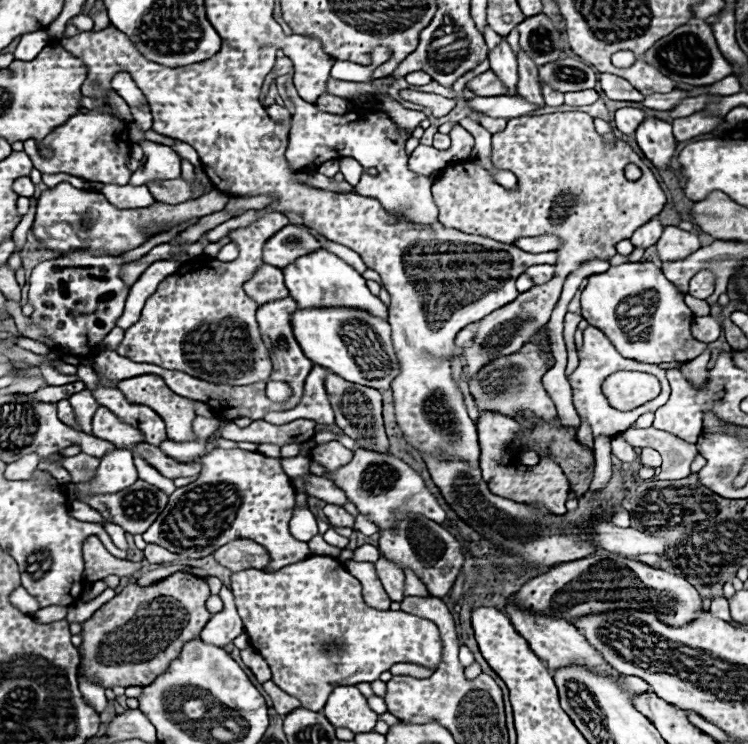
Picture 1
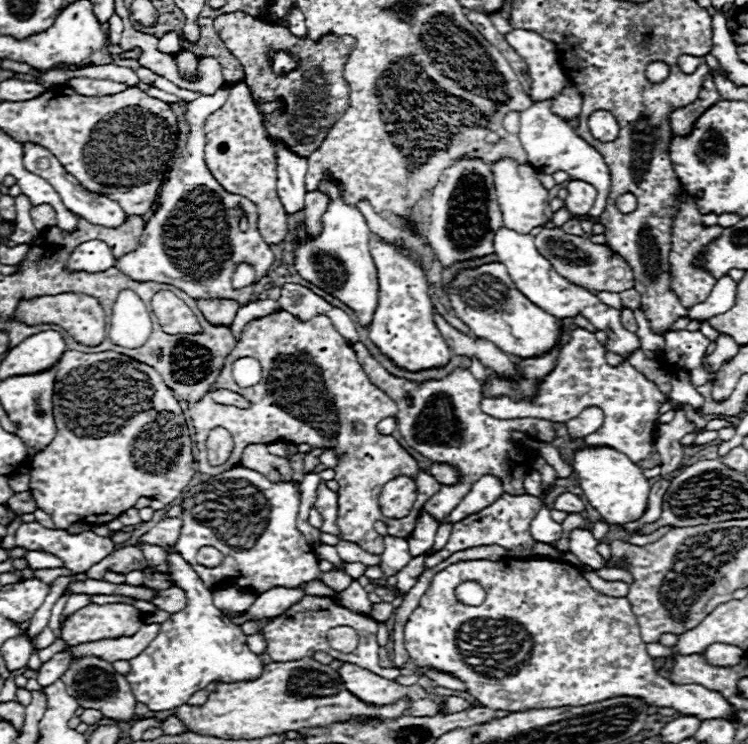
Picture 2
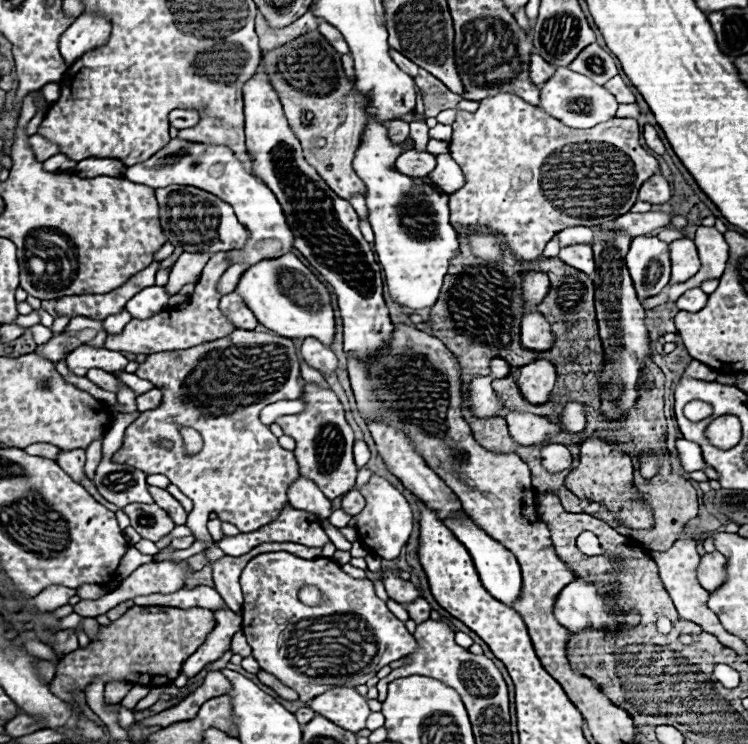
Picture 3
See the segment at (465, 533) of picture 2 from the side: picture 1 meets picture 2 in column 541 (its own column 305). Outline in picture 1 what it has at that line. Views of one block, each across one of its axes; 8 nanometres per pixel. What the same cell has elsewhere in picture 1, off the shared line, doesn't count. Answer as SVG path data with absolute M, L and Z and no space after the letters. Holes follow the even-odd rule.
M214 448L208 452L202 460L202 474L196 482L180 488L178 494L172 494L166 508L158 516L158 520L142 534L148 544L160 544L168 548L170 552L176 552L184 558L204 558L210 556L214 550L224 546L226 542L248 538L262 546L266 546L272 562L262 570L265 572L276 572L278 568L284 568L288 564L300 562L310 556L308 544L296 540L290 530L290 518L296 506L296 492L290 484L290 478L280 468L280 458L268 458L258 452L248 450L222 450Z

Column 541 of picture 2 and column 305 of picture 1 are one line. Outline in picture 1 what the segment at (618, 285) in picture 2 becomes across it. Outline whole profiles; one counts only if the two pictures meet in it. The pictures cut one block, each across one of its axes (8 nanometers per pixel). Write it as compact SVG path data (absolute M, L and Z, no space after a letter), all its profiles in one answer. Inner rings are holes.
M286 226L278 230L270 240L266 240L262 248L262 262L278 268L286 268L296 260L298 256L304 256L308 252L318 250L320 244L314 236L310 236L306 230L300 230L296 226Z

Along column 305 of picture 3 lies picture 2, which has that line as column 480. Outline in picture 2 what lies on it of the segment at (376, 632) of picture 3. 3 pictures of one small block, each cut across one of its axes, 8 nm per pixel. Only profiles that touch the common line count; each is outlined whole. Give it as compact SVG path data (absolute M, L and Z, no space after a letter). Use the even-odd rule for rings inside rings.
M500 558L496 562L492 560L464 560L464 562L456 562L450 564L448 568L444 568L442 572L438 572L432 578L430 588L424 592L418 608L412 612L412 616L408 618L406 626L404 626L404 642L406 642L406 650L410 654L410 658L420 664L420 666L430 666L442 672L452 672L456 674L462 682L468 684L468 692L474 694L476 698L480 698L480 702L488 708L502 708L502 710L510 710L510 712L518 712L518 710L530 710L530 708L560 708L560 706L584 706L584 704L592 704L598 700L608 700L612 696L640 696L644 698L650 706L670 706L680 714L692 714L698 716L700 720L706 720L708 716L724 716L726 720L730 720L732 716L732 708L730 704L718 694L712 692L704 686L698 684L672 684L670 680L666 680L664 676L660 676L660 672L654 668L654 660L646 650L646 644L640 638L640 628L638 628L638 620L632 612L632 606L628 602L628 598L614 598L614 596L604 596L598 594L596 590L590 588L590 584L586 582L586 578L582 576L582 572L566 562L552 562L552 560L516 560L516 558ZM462 582L478 582L484 592L486 592L486 600L480 606L466 606L456 598L456 588Z

